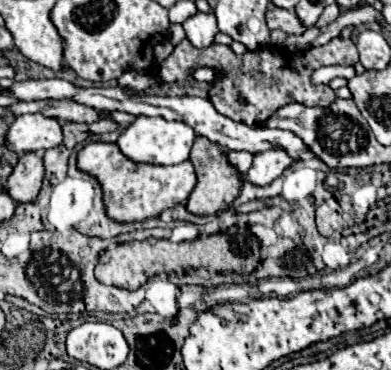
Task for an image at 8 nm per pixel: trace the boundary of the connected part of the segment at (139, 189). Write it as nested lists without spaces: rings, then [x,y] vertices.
[[[94,141],[84,145],[78,153],[76,165],[80,171],[98,179],[102,187],[106,215],[118,223],[132,223],[132,221],[158,217],[162,211],[176,207],[178,203],[184,203],[196,185],[196,173],[190,161],[170,167],[150,165],[150,163],[136,165],[134,161],[122,155],[116,143]]]

